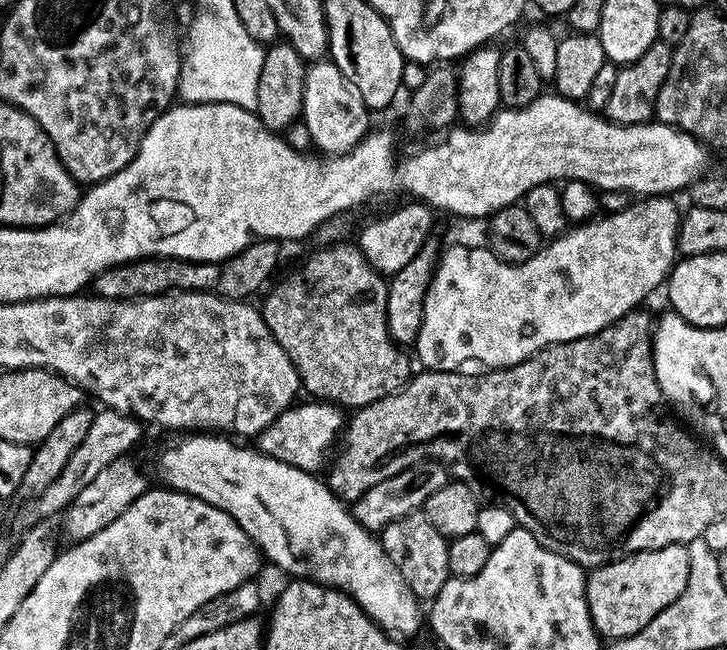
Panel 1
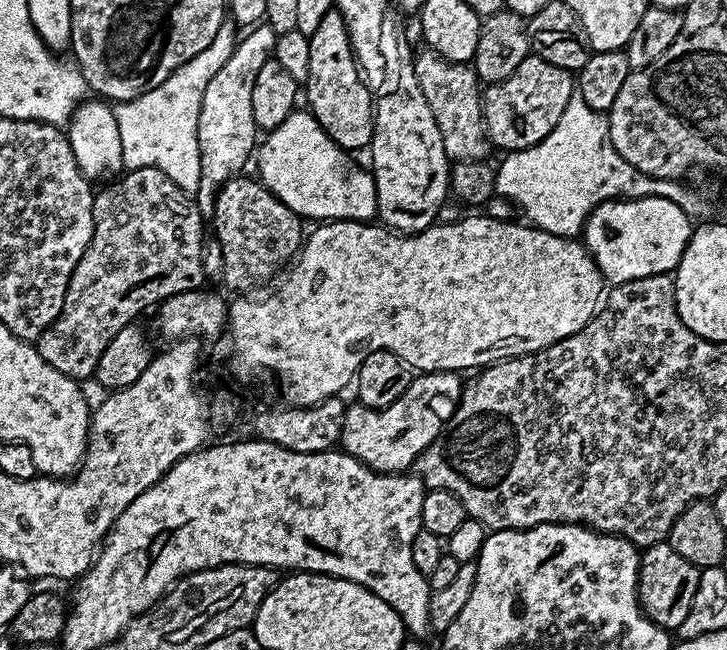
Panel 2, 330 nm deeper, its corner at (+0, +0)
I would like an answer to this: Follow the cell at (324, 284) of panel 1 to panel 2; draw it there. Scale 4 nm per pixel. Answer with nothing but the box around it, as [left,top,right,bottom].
[210,174,306,294]

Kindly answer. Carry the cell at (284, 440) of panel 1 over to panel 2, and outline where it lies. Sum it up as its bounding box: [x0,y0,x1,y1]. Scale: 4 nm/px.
[339,372,460,473]

